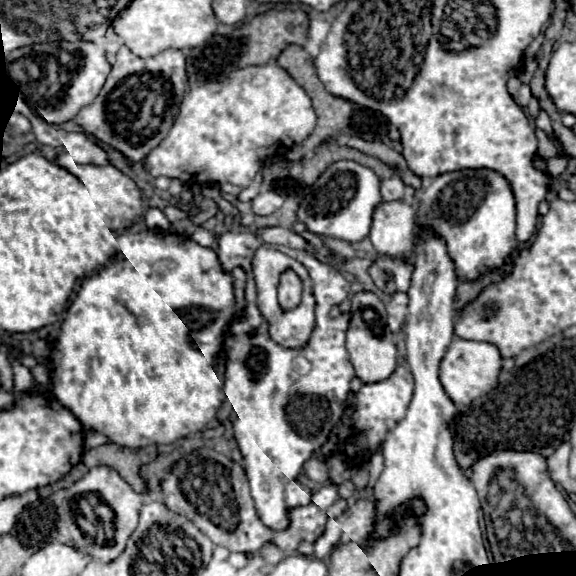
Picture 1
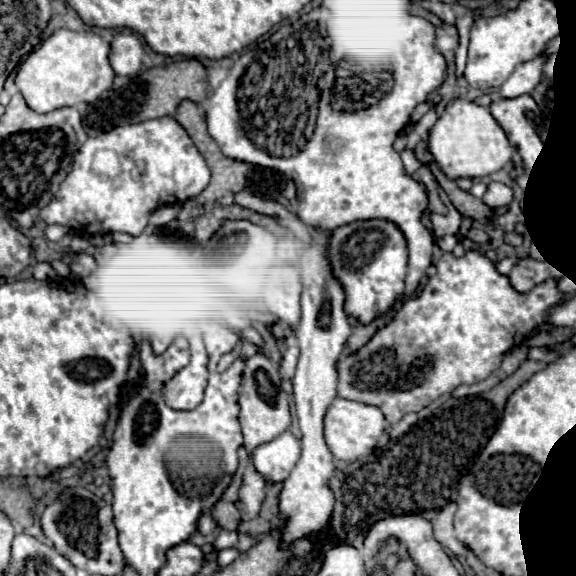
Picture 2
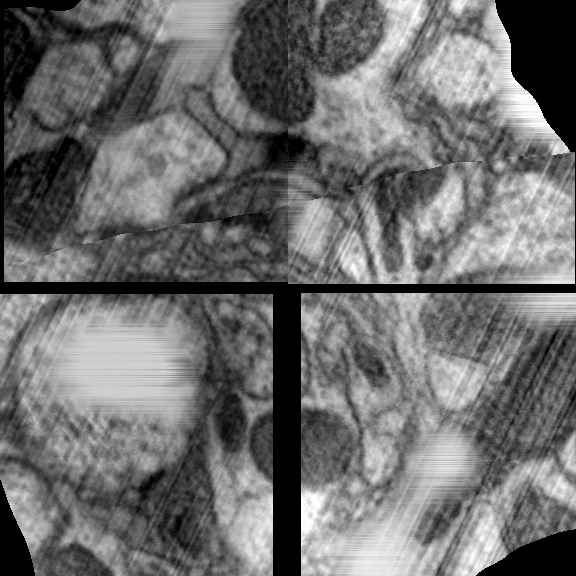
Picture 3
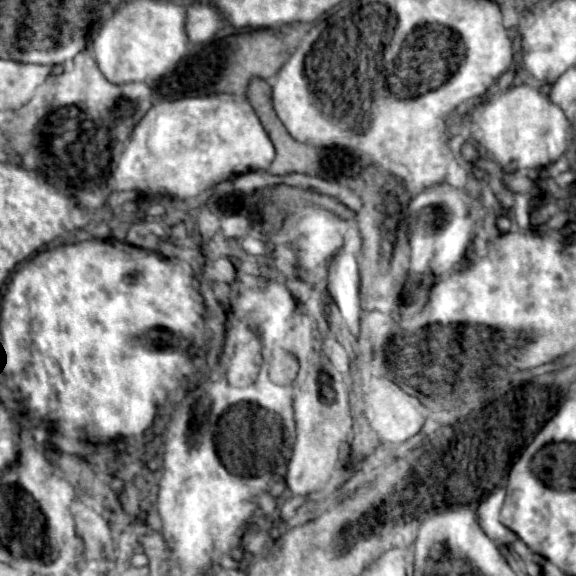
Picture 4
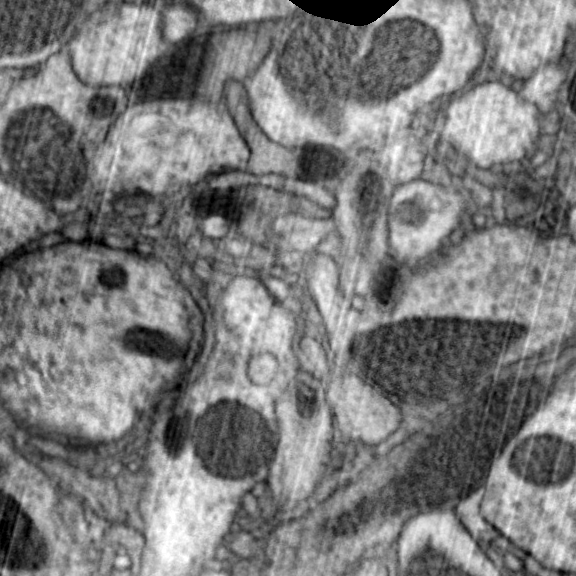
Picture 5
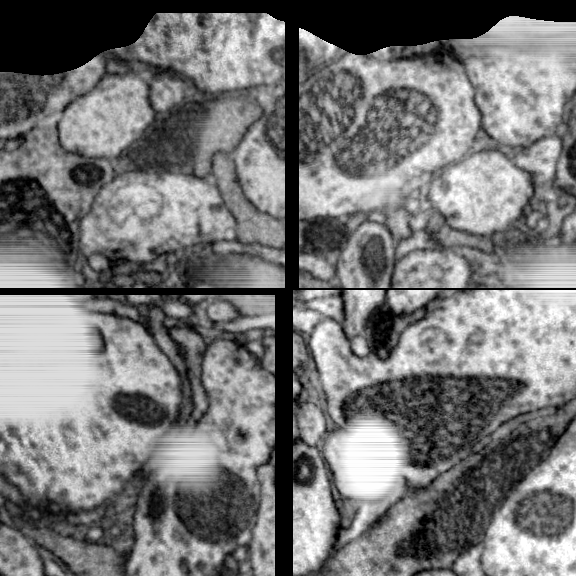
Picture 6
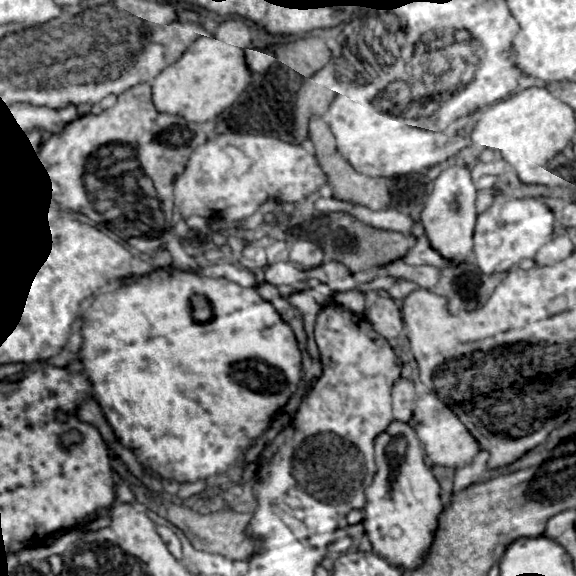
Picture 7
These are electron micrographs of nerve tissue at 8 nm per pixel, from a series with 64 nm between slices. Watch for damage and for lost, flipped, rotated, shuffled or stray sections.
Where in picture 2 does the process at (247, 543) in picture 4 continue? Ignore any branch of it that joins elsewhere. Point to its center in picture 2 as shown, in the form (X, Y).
(185, 560)

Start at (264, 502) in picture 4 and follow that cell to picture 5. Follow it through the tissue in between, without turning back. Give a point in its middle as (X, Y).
(251, 504)

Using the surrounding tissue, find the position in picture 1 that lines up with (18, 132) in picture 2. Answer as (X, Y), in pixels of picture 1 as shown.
(126, 81)

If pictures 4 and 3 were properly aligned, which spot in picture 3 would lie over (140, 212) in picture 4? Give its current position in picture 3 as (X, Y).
(146, 241)

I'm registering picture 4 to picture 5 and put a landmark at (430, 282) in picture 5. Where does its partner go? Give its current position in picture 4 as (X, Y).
(453, 286)

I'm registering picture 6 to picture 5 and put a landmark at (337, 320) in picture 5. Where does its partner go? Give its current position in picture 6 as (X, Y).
(334, 377)

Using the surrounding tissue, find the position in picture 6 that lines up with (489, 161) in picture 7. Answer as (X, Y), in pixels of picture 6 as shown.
(409, 210)

